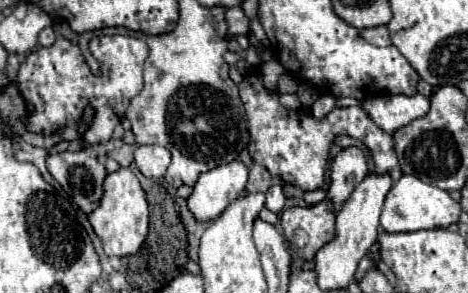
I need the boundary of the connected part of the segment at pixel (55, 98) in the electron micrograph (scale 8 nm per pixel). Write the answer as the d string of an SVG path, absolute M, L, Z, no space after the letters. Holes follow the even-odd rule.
M103 35L89 43L89 49L101 63L101 77L95 77L85 63L85 57L77 45L65 37L57 37L51 47L41 47L37 53L29 53L25 63L17 73L17 85L23 93L33 115L27 119L29 131L49 135L59 125L69 125L79 129L81 111L91 105L97 113L93 125L83 133L89 145L107 143L111 139L113 127L123 119L129 101L143 89L143 63L147 59L147 43L131 35ZM129 53L129 57L127 57Z

